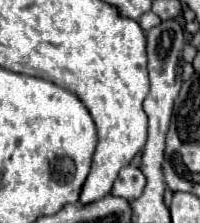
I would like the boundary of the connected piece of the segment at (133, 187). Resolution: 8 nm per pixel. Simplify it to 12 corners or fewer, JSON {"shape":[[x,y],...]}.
{"shape":[[139,167],[121,169],[111,193],[133,201],[143,193]]}

